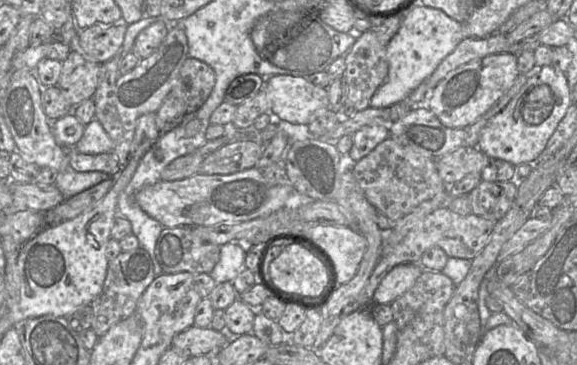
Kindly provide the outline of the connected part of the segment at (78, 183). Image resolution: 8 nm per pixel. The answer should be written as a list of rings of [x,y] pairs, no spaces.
[[[68,162],[68,166],[58,172],[54,185],[61,192],[64,199],[69,199],[109,177],[107,173],[101,171],[75,171]]]

